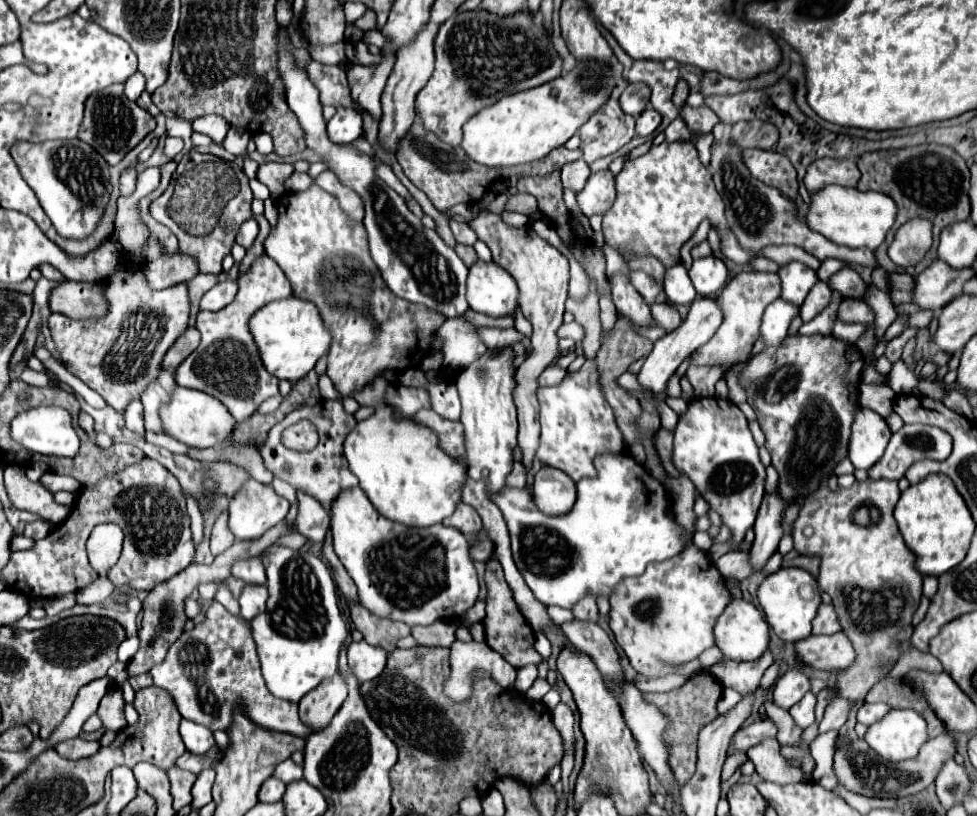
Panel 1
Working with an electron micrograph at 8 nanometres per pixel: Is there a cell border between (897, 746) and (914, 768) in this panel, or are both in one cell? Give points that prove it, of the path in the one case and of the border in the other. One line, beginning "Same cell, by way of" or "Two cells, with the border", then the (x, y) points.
Two cells, with the border (864, 739), (869, 744), (869, 747), (885, 761), (898, 763), (917, 757), (921, 747), (930, 738)

